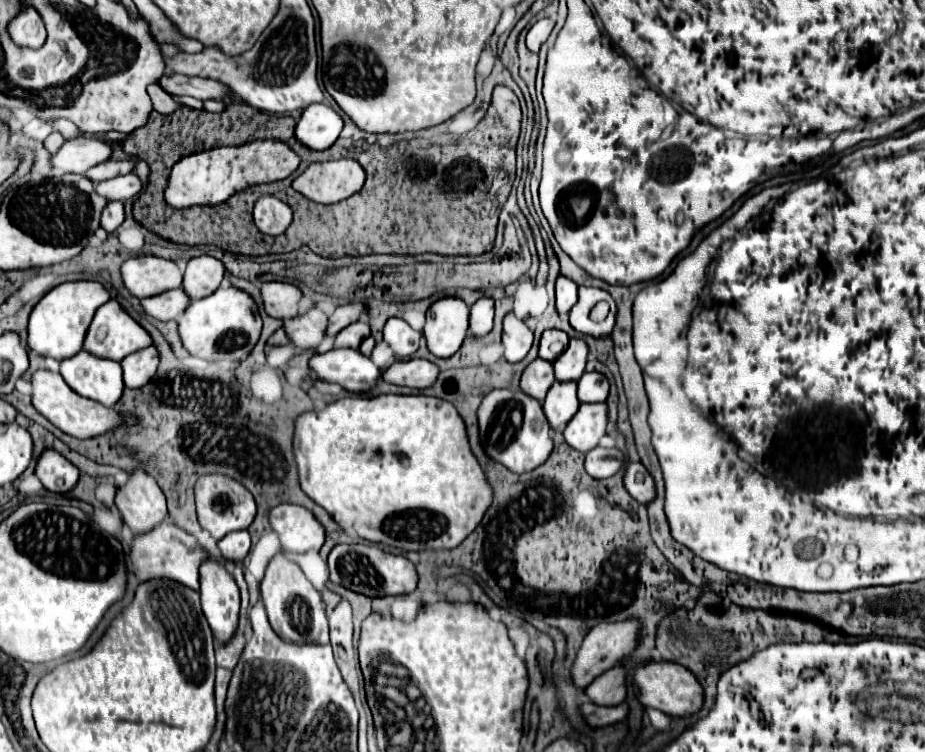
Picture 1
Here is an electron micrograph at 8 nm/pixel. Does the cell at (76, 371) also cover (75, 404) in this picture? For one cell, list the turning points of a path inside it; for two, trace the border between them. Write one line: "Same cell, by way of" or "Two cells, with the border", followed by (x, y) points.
Two cells, with the border (57, 370), (64, 378), (64, 381), (78, 395), (93, 399), (106, 407), (114, 408)

